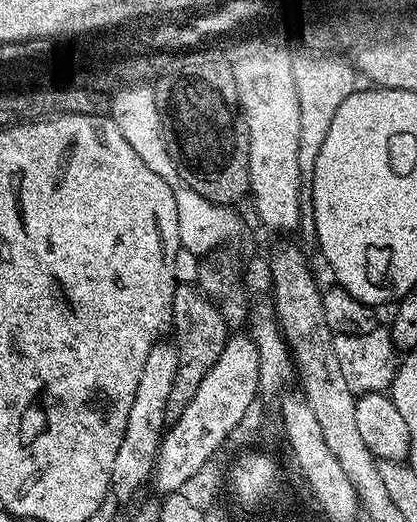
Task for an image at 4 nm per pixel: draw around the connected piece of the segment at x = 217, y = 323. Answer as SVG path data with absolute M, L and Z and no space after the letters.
M178 284L173 300L172 332L177 332L175 346L178 353L178 370L175 371L174 383L171 386L171 395L167 399L166 411L170 418L176 419L195 399L195 391L199 391L199 385L215 367L219 355L223 355L223 347L229 341L231 331L225 325L223 315L211 303L211 299L197 288L196 284Z

